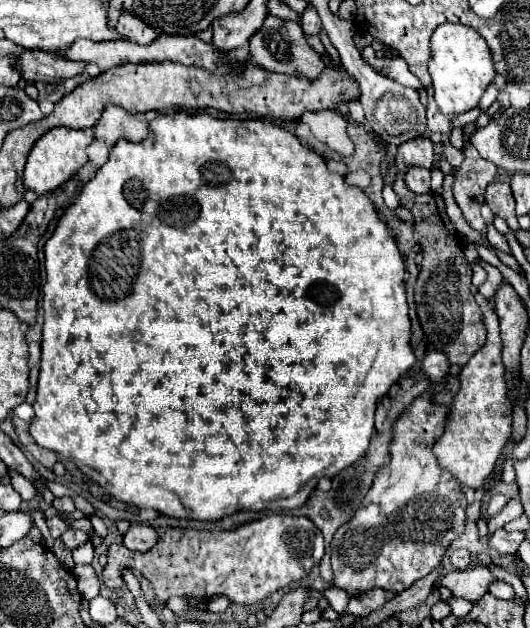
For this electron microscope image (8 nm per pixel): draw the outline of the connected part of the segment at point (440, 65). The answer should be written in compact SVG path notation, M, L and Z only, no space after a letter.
M443 23L431 35L431 59L429 59L429 75L433 79L433 95L435 103L445 115L459 115L471 111L479 105L479 99L487 85L495 77L491 51L471 27L457 23Z

